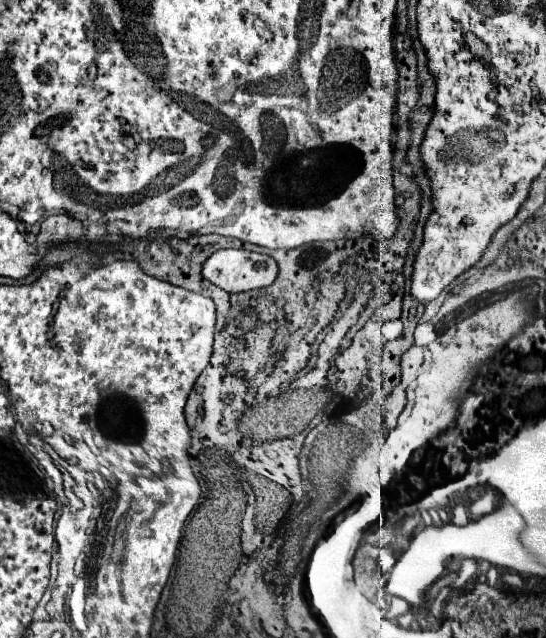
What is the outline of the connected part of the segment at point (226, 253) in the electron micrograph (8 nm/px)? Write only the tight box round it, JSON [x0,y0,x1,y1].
[203,248,277,292]

